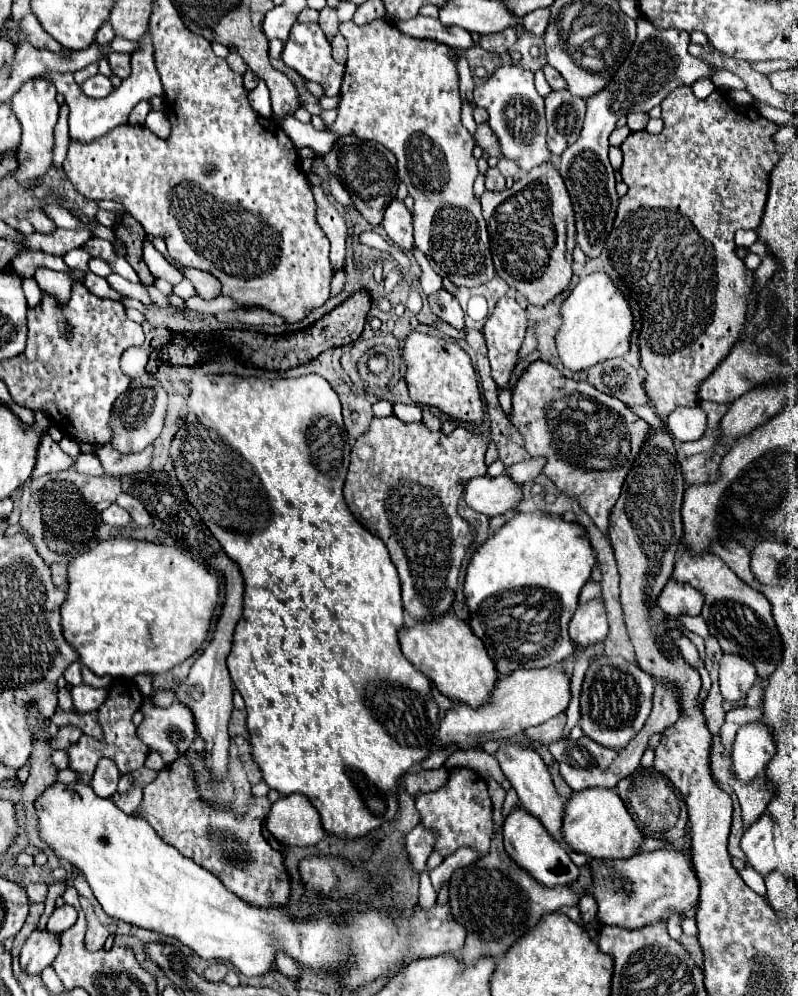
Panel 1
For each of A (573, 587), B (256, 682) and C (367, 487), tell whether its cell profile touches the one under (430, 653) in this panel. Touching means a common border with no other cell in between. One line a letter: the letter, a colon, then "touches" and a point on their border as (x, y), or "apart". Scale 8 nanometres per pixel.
A: touches (485, 648)
B: touches (410, 660)
C: touches (431, 620)

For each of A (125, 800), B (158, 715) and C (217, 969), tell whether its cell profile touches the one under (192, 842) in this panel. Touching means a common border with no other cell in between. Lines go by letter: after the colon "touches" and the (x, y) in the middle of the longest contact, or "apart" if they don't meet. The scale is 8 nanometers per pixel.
A: touches (140, 802)
B: touches (174, 760)
C: apart

